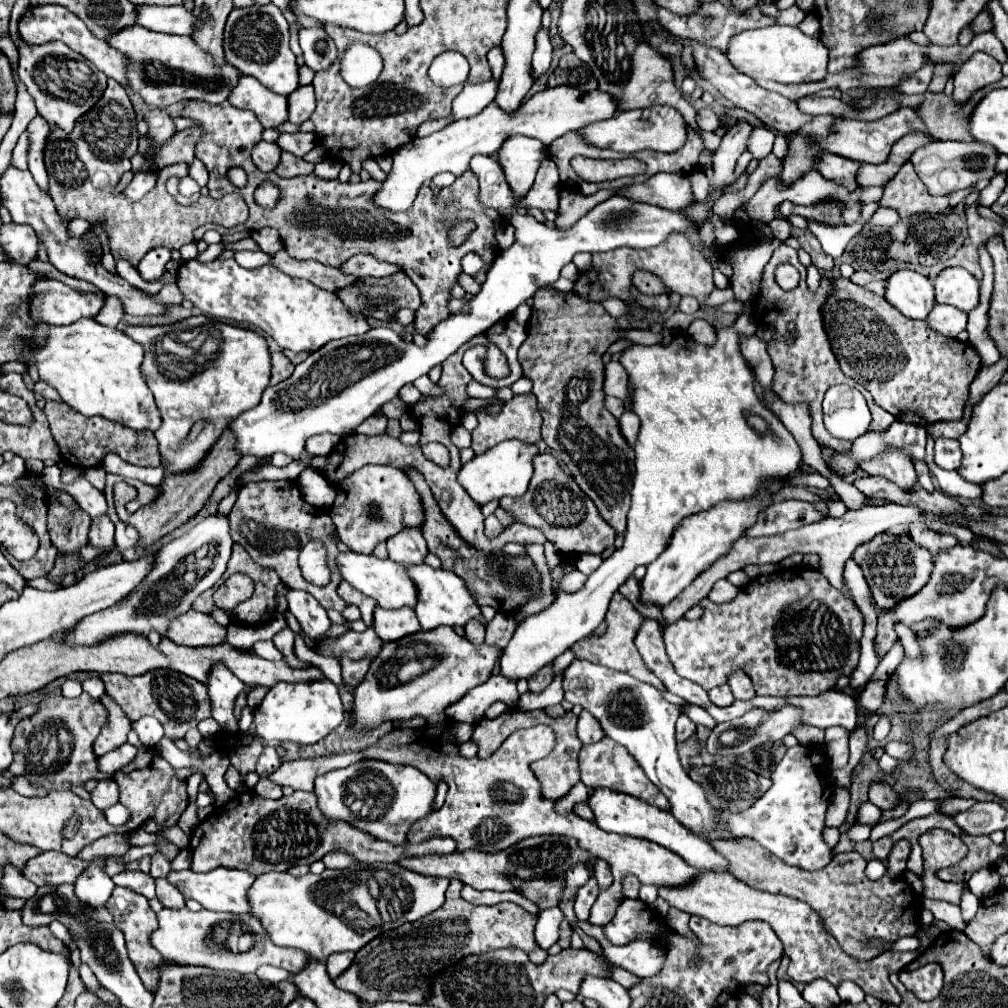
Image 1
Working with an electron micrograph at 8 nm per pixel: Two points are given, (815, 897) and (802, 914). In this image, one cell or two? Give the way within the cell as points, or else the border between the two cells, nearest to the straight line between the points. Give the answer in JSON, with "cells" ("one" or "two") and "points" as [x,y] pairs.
{"cells":"two","points":[[755,888],[770,892],[771,894],[796,898],[809,904],[814,911],[818,912],[826,931],[837,939],[843,951]]}

